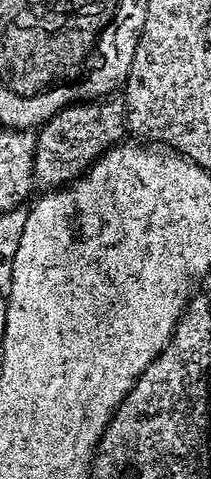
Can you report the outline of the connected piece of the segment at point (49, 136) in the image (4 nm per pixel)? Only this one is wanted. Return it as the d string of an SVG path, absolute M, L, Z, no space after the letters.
M86 101L80 105L74 105L72 107L65 107L61 110L58 115L52 115L50 119L45 120L44 123L41 124L39 130L36 132L35 135L35 146L33 148L33 157L31 160L31 175L34 180L37 179L39 182L45 186L45 189L61 189L64 188L66 185L82 178L85 172L89 170L90 167L93 166L94 163L97 162L98 159L101 158L102 155L105 154L106 151L109 150L110 147L120 144L122 142L121 134L126 134L127 128L125 126L125 105L124 102L117 101L117 103L109 103L113 101L105 101L98 105L96 102L93 101Z

